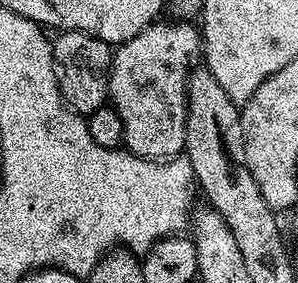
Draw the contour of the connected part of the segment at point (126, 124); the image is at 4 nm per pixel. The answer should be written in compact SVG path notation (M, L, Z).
M158 20L139 32L139 36L120 43L113 50L113 63L109 69L108 101L119 112L119 120L123 120L124 149L152 162L178 157L185 149L189 107L185 90L189 87L191 71L203 58L203 35L192 21L165 21Z

